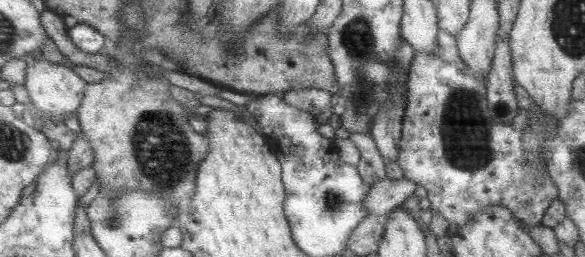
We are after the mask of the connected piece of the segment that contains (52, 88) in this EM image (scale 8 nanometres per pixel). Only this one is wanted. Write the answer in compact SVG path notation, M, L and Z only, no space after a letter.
M37 57L36 63L28 67L27 90L32 102L40 109L42 117L57 122L66 122L72 113L78 113L82 109L82 104L86 98L86 93L91 82L86 82L73 67L62 65L62 63L52 63L43 57Z

